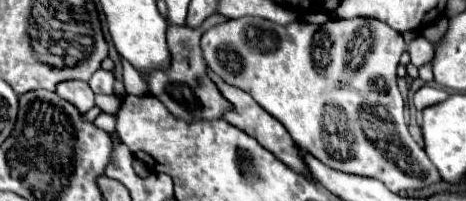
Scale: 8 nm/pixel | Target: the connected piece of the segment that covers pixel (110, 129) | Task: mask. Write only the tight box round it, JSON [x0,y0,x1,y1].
[94,113,116,133]

